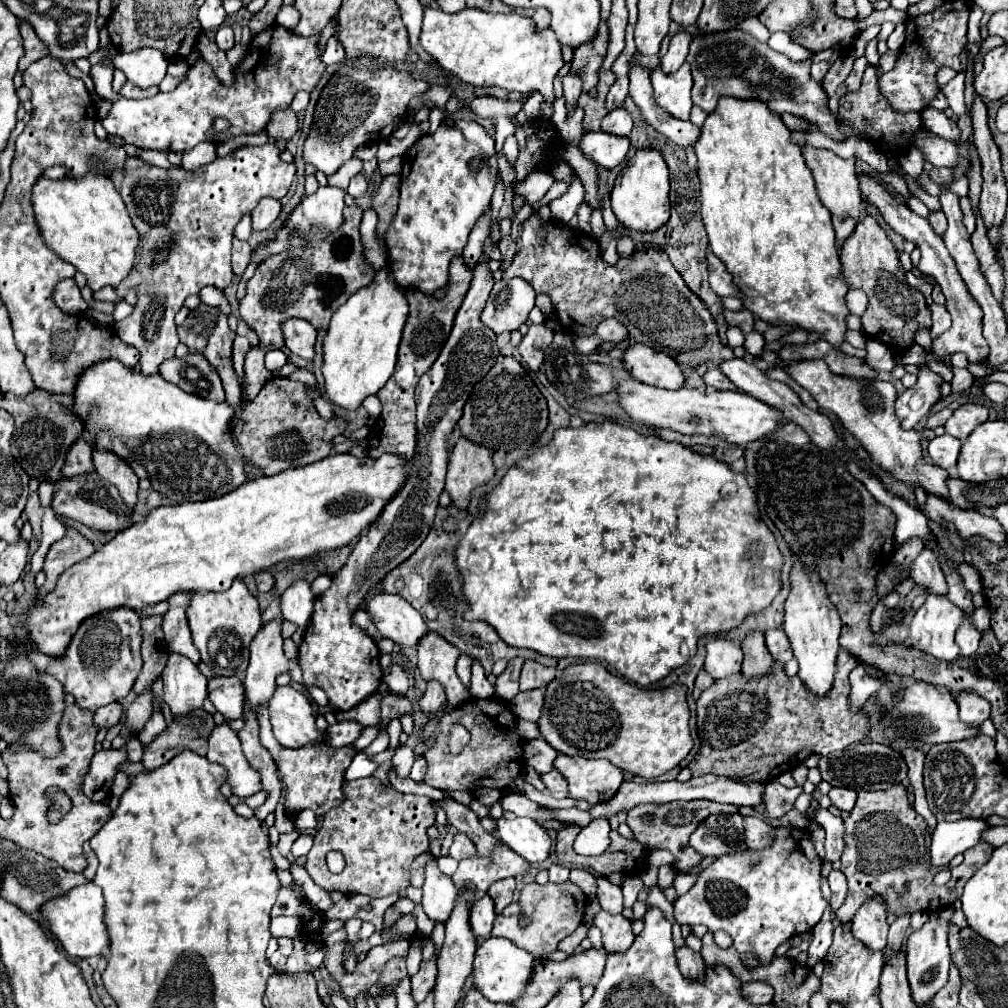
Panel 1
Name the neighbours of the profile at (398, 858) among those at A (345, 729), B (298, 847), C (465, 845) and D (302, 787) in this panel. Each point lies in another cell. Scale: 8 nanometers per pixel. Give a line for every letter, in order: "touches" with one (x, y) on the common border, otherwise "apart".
A: apart
B: touches (311, 847)
C: apart
D: touches (342, 800)

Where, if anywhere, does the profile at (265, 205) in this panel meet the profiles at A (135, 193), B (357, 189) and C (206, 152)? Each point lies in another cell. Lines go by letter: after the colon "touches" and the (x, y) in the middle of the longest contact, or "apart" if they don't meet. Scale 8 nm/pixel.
A: touches (261, 199)
B: apart
C: apart

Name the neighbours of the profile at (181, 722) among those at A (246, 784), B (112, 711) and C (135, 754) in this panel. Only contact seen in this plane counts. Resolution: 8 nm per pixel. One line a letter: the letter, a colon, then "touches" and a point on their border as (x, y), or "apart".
A: touches (207, 740)
B: apart
C: touches (142, 753)

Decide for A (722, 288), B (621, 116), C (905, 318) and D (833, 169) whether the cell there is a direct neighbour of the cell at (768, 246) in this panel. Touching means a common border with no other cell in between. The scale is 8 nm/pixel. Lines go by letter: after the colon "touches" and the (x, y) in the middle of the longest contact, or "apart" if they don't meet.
A: touches (727, 270)
B: apart
C: touches (841, 271)
D: touches (818, 197)

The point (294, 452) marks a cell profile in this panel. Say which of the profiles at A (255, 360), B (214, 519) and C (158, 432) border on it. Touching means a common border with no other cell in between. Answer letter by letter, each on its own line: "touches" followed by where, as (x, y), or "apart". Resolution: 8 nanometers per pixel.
A: touches (258, 392)
B: touches (295, 467)
C: touches (237, 444)

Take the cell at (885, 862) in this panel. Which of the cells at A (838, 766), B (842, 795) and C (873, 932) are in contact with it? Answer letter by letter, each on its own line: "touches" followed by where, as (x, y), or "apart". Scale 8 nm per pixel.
A: touches (878, 790)
B: touches (855, 801)
C: touches (864, 903)

